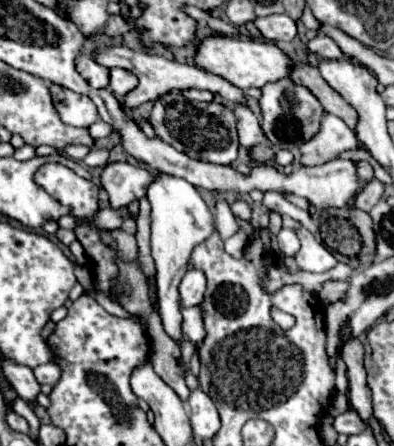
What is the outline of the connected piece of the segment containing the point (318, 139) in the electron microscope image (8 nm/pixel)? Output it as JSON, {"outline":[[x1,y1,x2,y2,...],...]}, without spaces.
{"outline":[[326,114,322,120,320,132,300,146,300,166,322,166,328,160,336,160,346,150,356,150,356,134,332,114]]}

